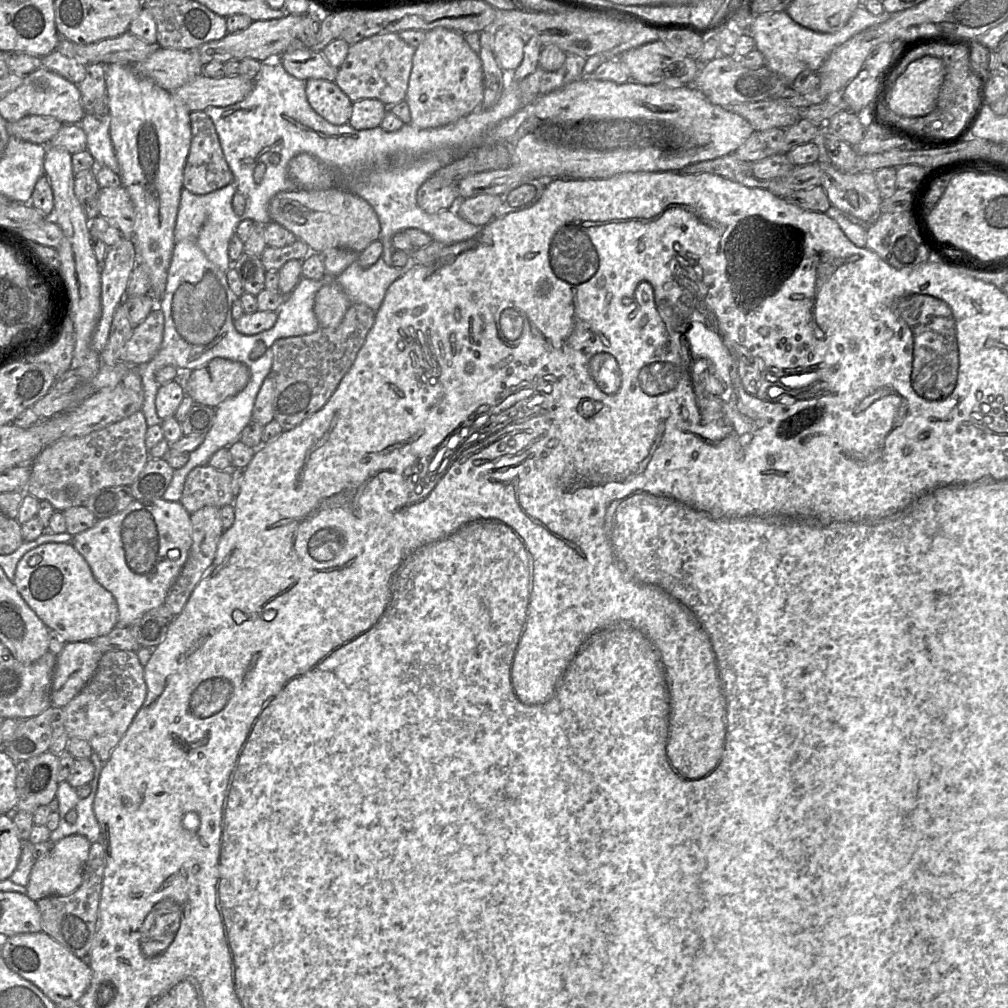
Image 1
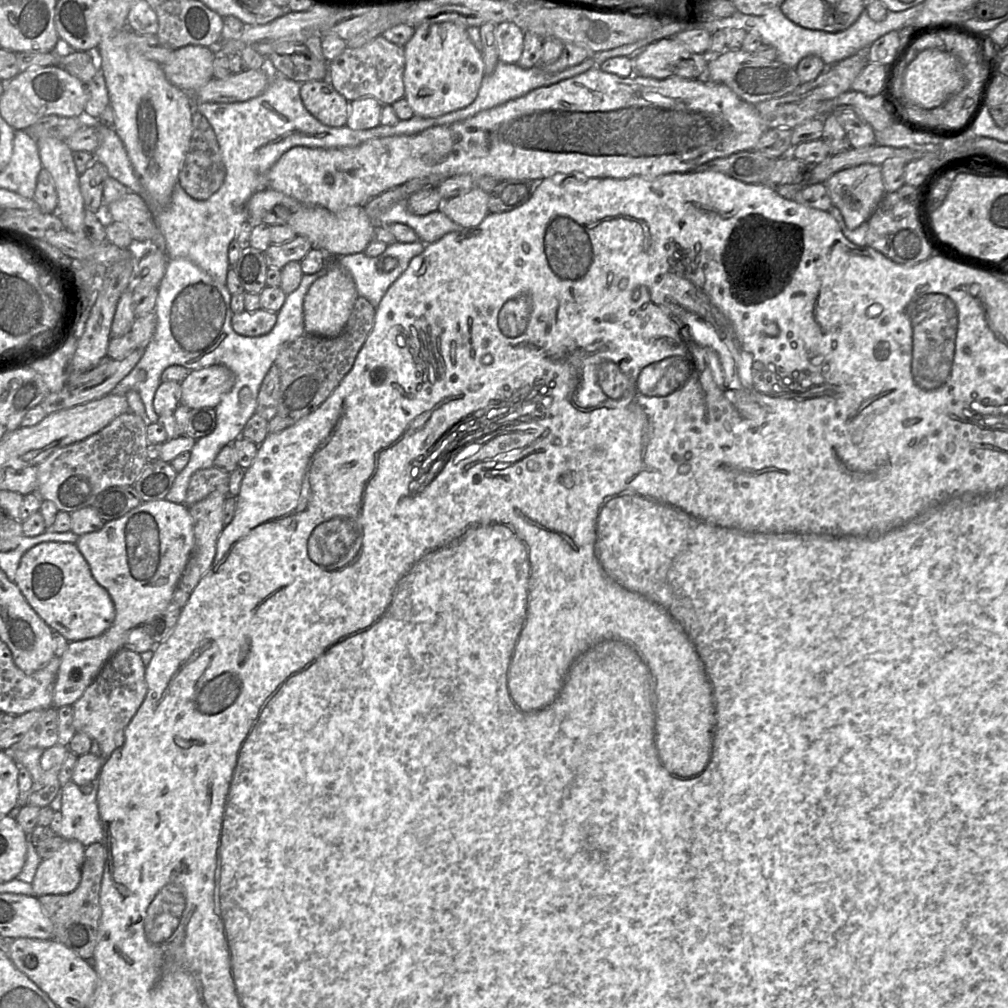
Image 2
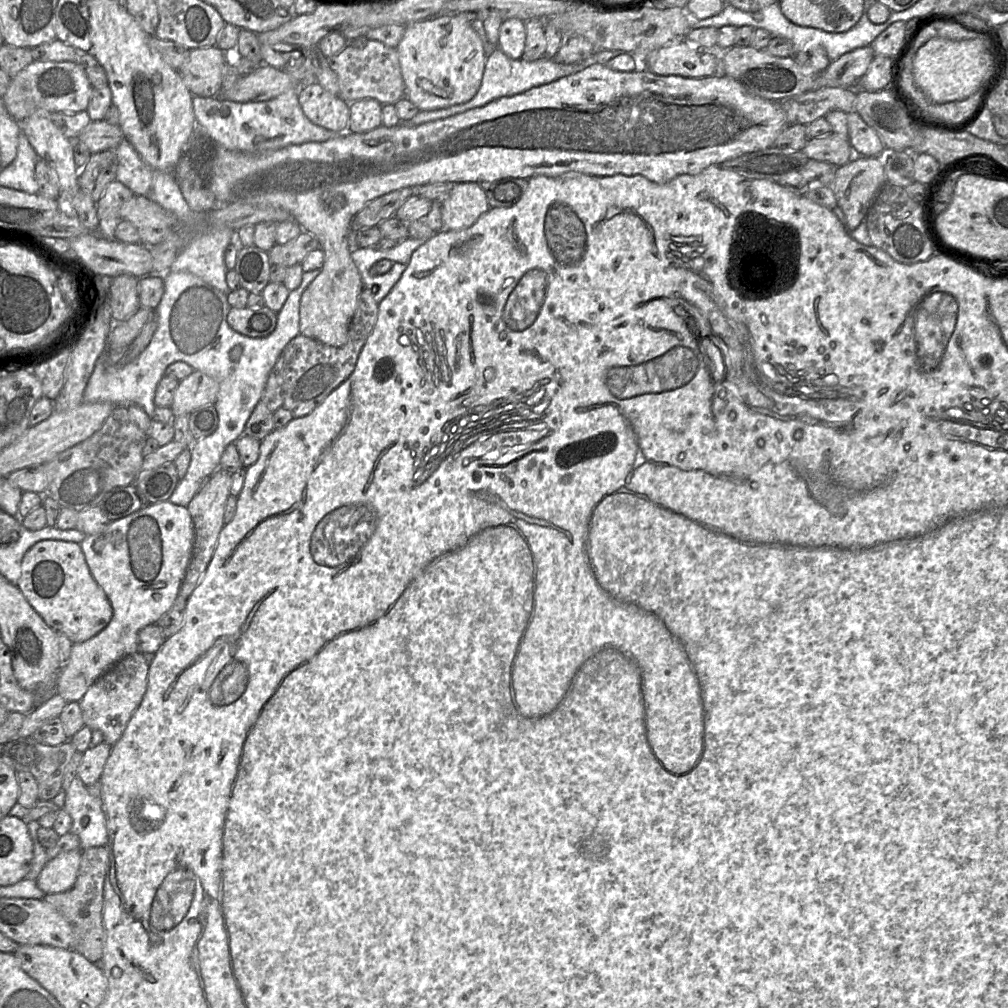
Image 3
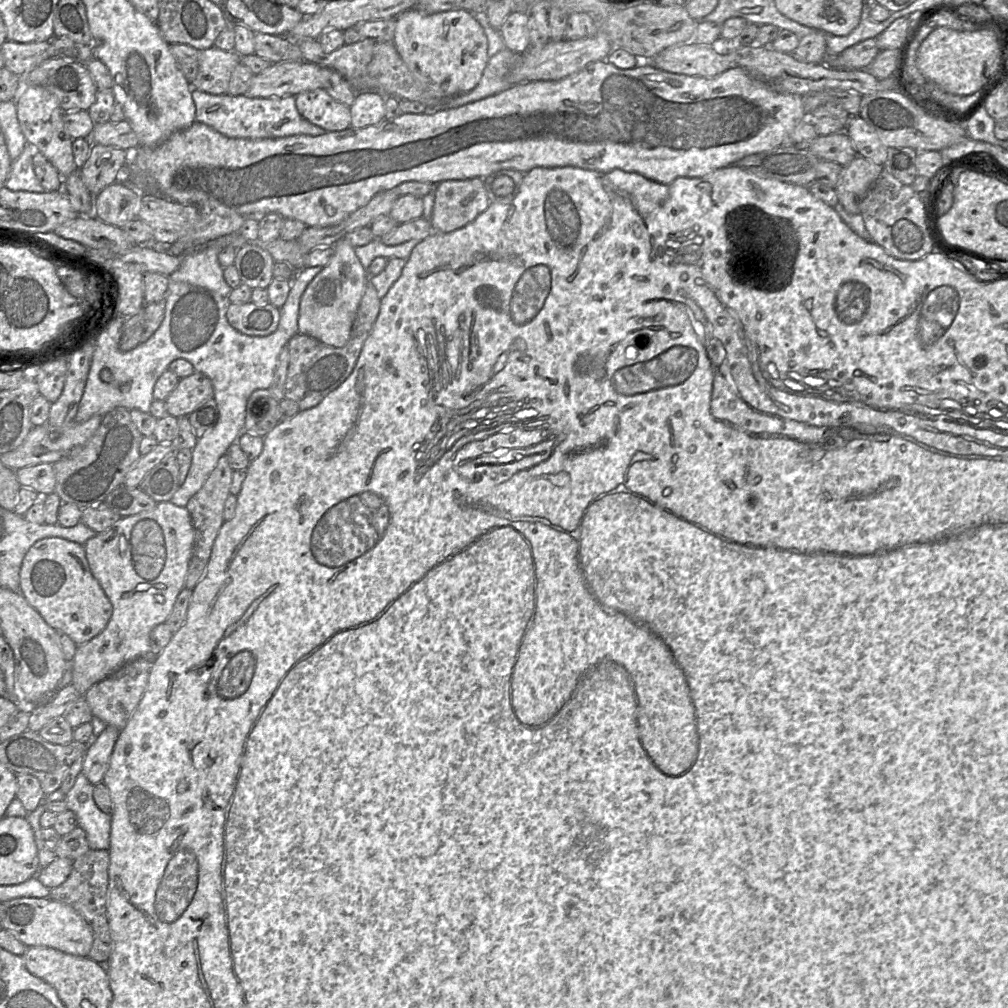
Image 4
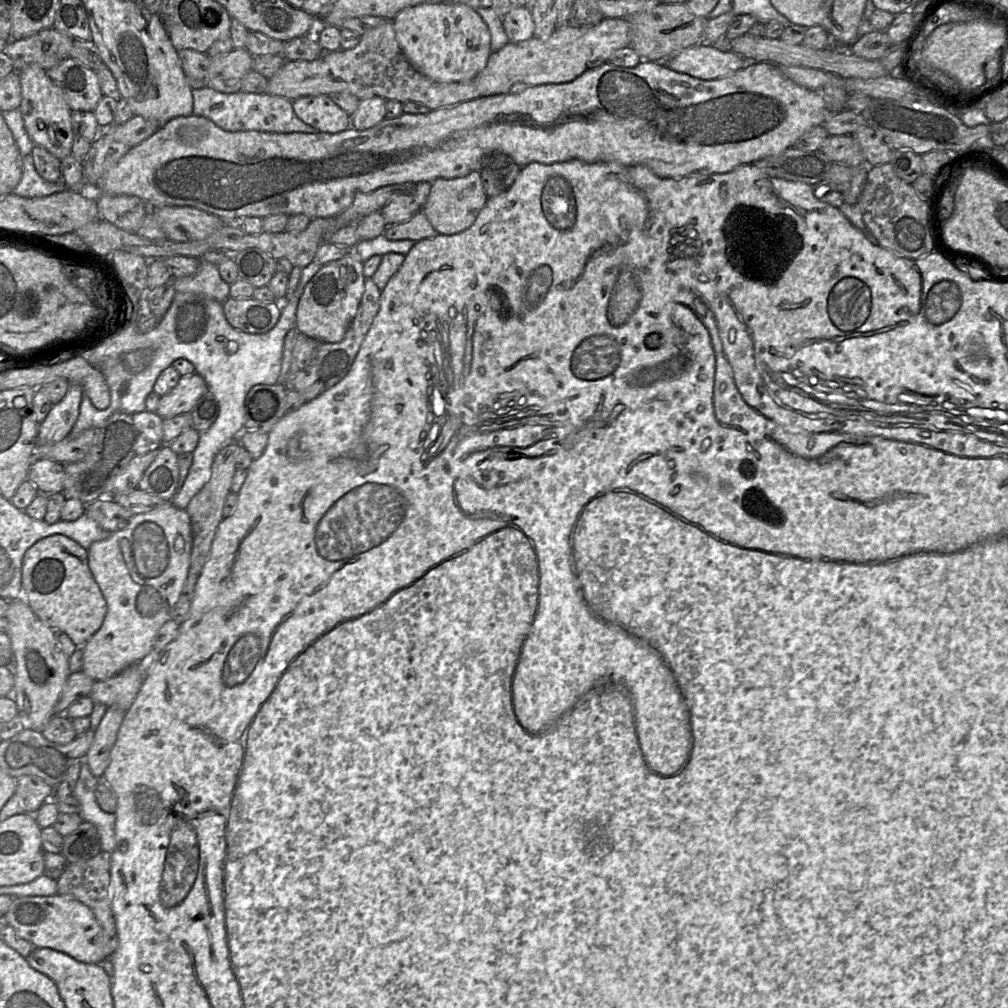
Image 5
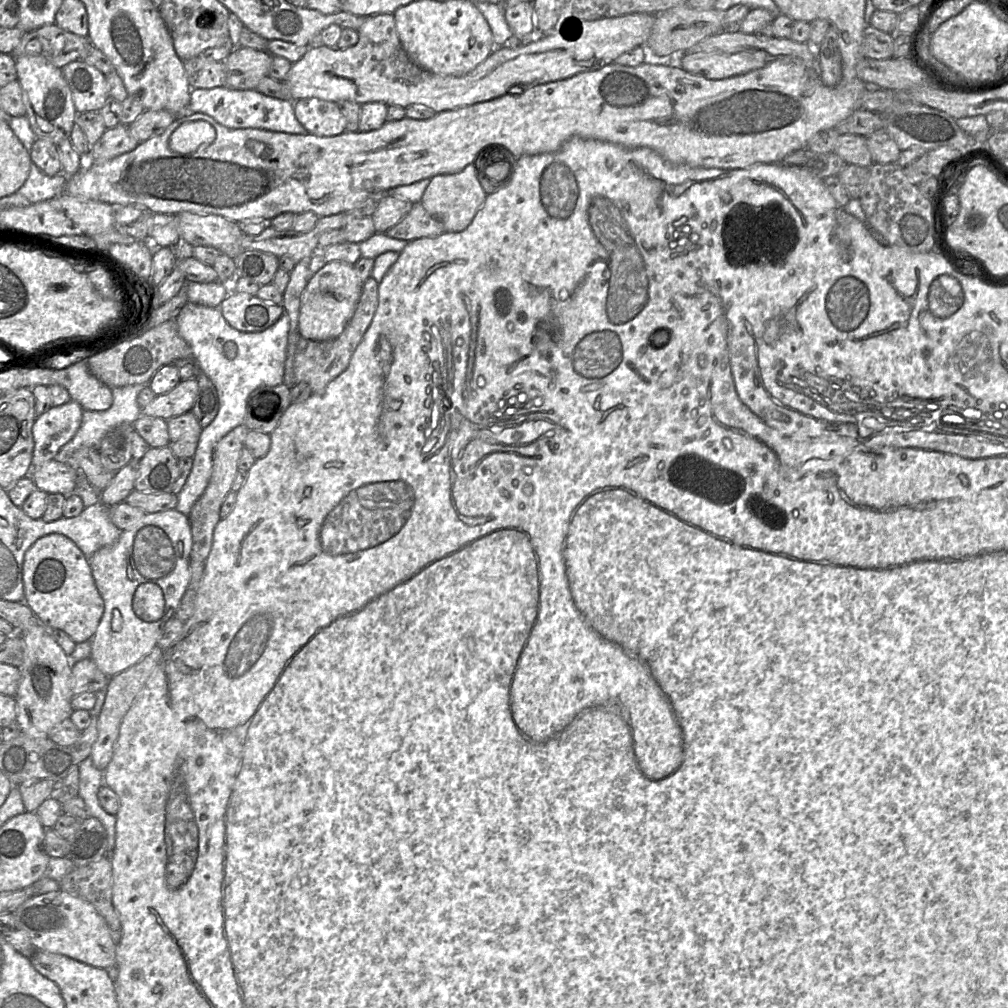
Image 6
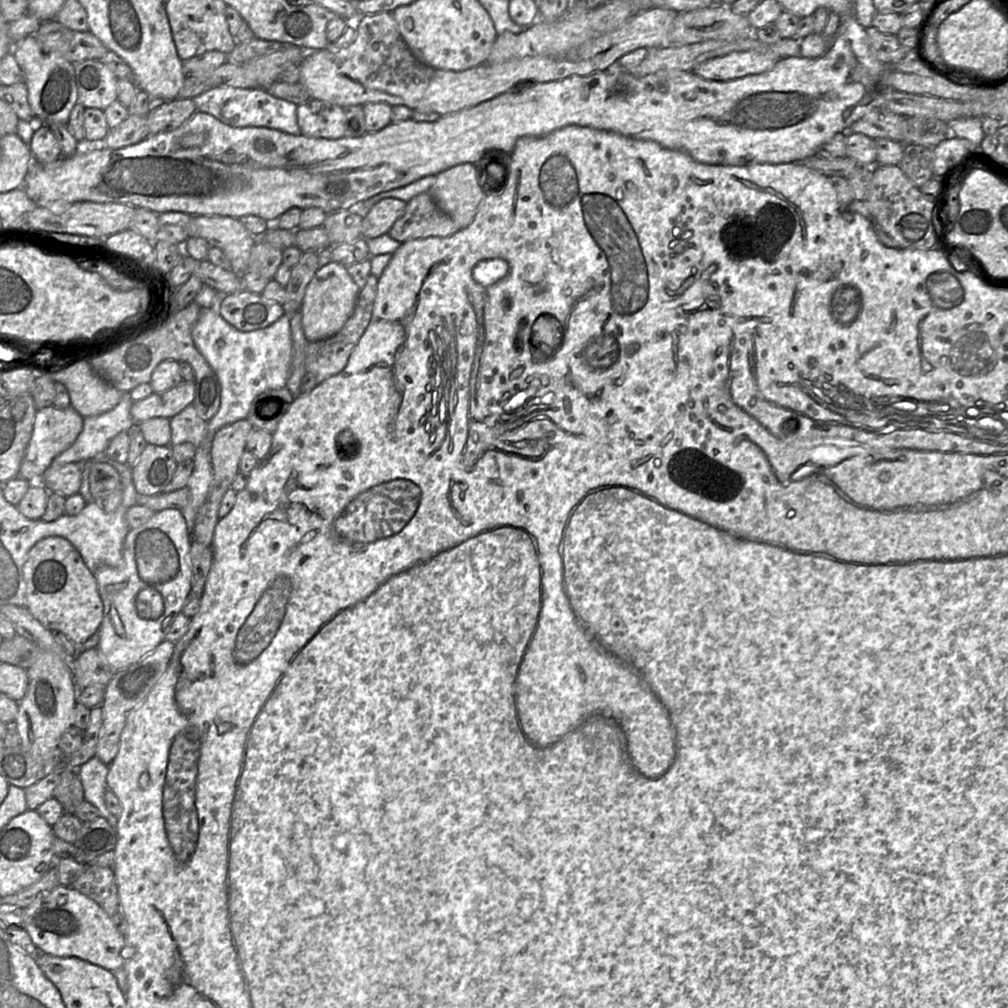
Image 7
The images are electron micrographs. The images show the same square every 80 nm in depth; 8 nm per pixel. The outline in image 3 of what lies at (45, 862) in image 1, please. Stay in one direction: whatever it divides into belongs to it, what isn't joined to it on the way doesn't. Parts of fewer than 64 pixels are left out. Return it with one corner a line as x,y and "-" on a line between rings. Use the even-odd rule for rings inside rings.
81,850
59,854
50,859
39,874
36,883
45,894
57,894
70,890
77,879

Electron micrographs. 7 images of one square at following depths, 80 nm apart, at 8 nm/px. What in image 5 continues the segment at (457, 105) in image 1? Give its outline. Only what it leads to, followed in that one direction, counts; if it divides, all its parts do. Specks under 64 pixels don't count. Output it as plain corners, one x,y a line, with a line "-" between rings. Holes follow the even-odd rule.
424,3
399,12
393,19
397,42
410,64
425,77
443,83
468,82
486,66
491,52
490,31
475,9
460,3

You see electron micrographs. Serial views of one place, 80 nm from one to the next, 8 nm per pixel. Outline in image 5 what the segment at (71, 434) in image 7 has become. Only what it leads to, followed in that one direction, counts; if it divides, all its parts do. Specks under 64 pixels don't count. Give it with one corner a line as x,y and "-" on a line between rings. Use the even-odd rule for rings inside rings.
70,384
64,398
52,405
46,418
38,425
37,444
56,444
71,432
78,416
83,389

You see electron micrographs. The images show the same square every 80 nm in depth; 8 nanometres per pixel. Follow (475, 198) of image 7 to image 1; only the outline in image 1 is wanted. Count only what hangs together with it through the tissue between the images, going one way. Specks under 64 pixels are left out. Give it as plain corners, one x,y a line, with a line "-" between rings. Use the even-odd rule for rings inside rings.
480,194
460,199
454,210
463,220
484,227
492,221
498,204
499,196

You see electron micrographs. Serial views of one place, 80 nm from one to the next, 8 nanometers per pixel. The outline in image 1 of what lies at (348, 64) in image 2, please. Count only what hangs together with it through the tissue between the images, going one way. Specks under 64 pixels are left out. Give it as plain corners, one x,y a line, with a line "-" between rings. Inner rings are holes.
395,32
365,38
350,45
343,64
337,69
335,83
352,102
378,99
391,107
406,98
415,49

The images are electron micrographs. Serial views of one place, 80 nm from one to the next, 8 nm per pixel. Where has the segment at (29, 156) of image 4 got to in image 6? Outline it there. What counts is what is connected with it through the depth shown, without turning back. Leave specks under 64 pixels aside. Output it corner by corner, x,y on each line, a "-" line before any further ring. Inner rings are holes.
32,162
28,178
17,193
24,196
31,204
49,200
64,193
67,178
62,173
47,176

